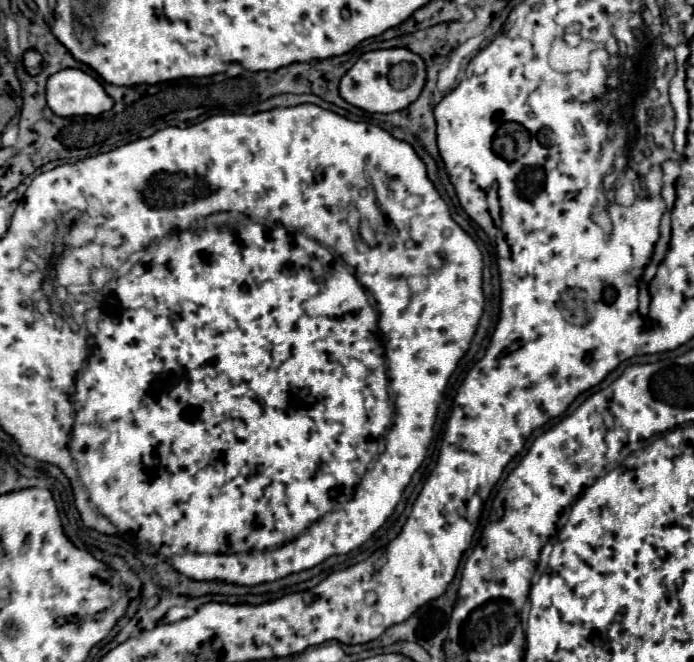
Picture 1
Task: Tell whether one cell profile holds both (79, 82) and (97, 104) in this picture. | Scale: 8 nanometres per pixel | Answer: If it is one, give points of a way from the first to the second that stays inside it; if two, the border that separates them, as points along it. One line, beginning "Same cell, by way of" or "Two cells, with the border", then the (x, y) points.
Same cell, by way of (94, 89)

